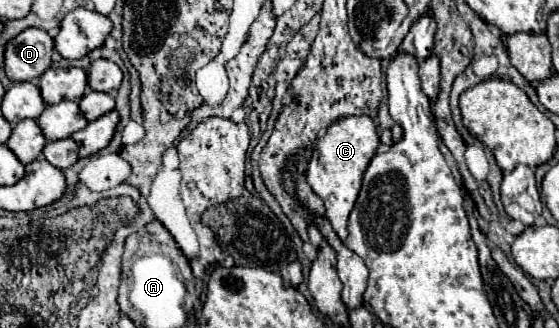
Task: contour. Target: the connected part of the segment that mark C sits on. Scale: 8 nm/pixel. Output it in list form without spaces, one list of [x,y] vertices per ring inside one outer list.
[[[367,115],[345,117],[329,127],[327,135],[317,141],[317,149],[309,159],[307,181],[311,189],[323,199],[325,215],[331,221],[335,233],[341,237],[341,241],[347,237],[347,219],[359,195],[363,173],[369,161],[373,159],[377,147],[379,147],[379,135],[371,117]]]

